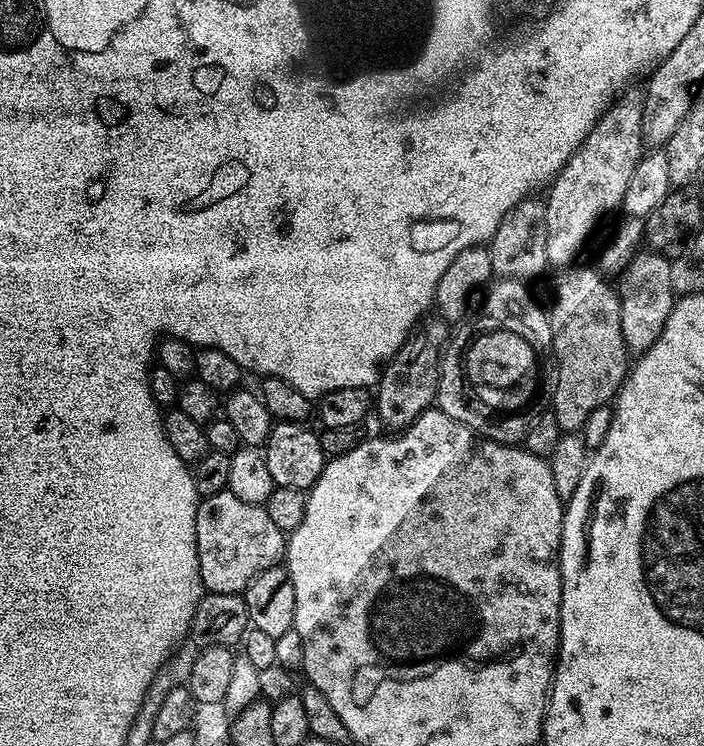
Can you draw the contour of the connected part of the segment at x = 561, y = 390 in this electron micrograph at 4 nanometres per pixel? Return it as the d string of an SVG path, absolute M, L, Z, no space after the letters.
M595 267L576 268L565 271L556 288L556 301L550 306L552 321L552 351L556 365L556 393L550 396L550 411L556 415L561 433L576 434L583 429L586 418L598 406L608 404L619 393L629 371L630 353L622 338L620 298L615 287L601 276Z

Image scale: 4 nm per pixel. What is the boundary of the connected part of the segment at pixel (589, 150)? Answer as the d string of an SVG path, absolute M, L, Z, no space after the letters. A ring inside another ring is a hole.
M613 103L605 112L547 189L548 200L544 204L548 231L546 258L553 269L567 269L573 263L571 260L583 250L584 243L591 238L596 223L607 212L615 208L617 211L623 205L634 166L638 166L640 157L645 155L642 107L639 103L620 103Z

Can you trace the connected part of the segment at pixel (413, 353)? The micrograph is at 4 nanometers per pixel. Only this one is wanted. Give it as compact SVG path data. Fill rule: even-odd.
M430 326L425 332L415 331L407 337L392 359L385 364L376 384L374 410L381 424L392 434L399 434L412 425L426 409L435 403L440 381L441 362L448 336L445 327ZM444 329L444 330L443 330Z

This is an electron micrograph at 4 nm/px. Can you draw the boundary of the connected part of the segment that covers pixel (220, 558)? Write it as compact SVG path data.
M222 491L213 496L205 496L196 505L196 549L198 550L198 566L200 582L209 593L234 595L243 593L244 587L262 570L277 567L286 556L286 534L274 526L273 519L267 514L265 505L242 502L242 498L234 498L230 491Z

